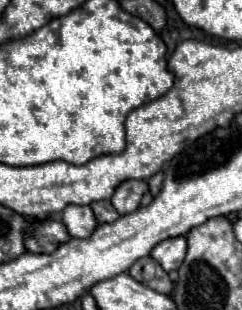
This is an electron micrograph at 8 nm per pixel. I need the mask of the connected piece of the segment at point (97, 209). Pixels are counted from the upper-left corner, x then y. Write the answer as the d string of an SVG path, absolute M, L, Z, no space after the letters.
M109 200L93 202L93 204L91 204L91 210L93 210L95 220L97 220L99 224L103 224L103 222L113 222L113 220L117 220L117 218L119 218L117 210L111 206L111 202L109 202Z

